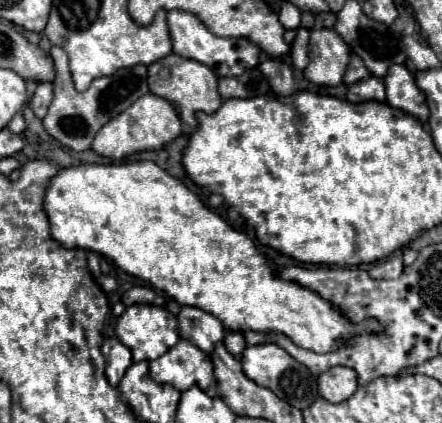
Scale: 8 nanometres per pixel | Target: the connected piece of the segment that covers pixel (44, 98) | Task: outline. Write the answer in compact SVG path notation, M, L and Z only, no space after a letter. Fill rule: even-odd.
M38 83L34 97L30 101L30 107L38 119L44 119L48 107L52 103L52 83Z

